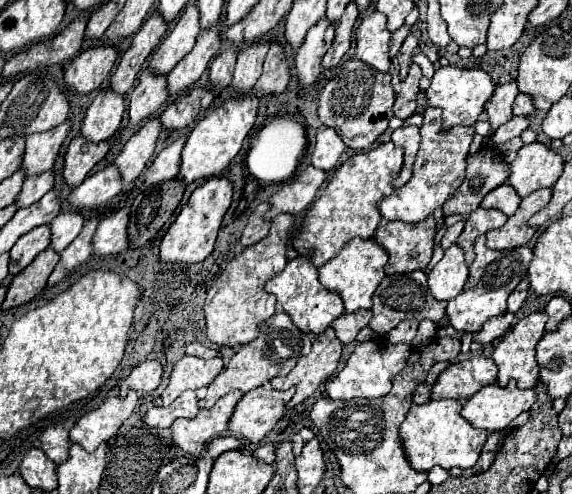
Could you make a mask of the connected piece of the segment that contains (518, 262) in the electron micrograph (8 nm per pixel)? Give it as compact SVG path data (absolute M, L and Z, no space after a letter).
M484 236L476 238L476 260L470 266L470 276L466 282L466 288L462 294L458 294L454 300L448 300L446 314L450 316L450 324L456 330L468 332L462 340L462 352L466 354L470 348L470 334L482 330L484 322L488 322L492 316L506 312L506 300L514 292L520 280L528 278L528 266L534 260L534 250L530 246L520 246L512 250L490 250L486 246Z

